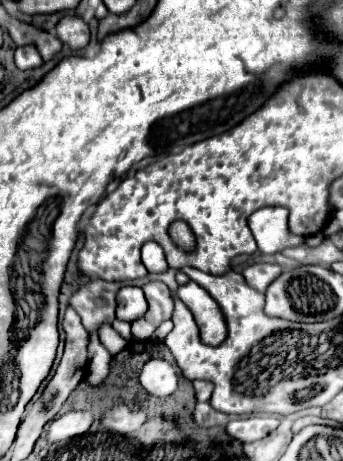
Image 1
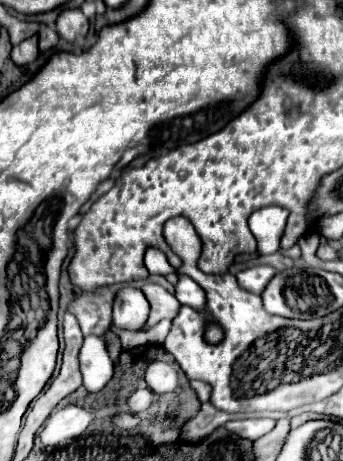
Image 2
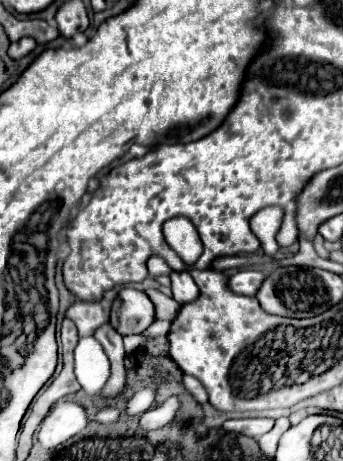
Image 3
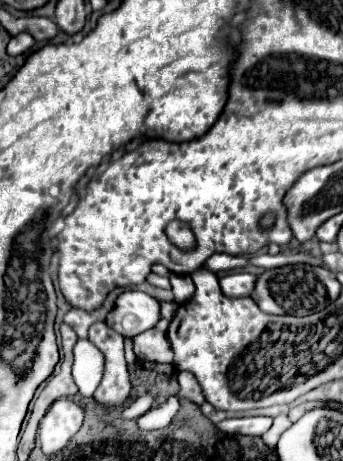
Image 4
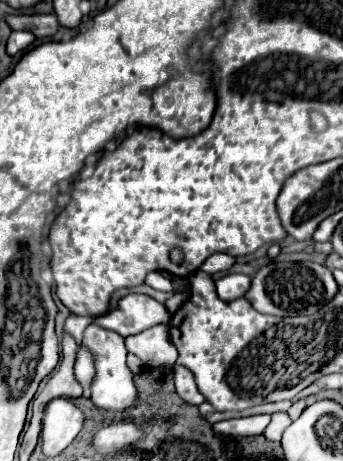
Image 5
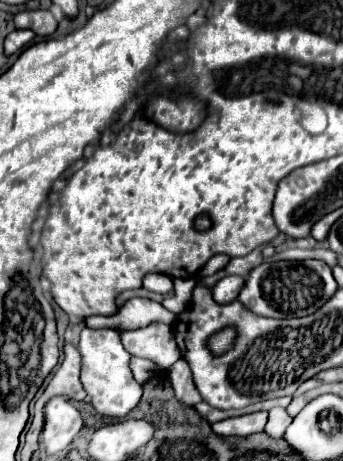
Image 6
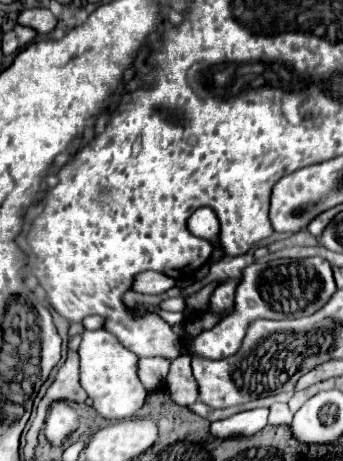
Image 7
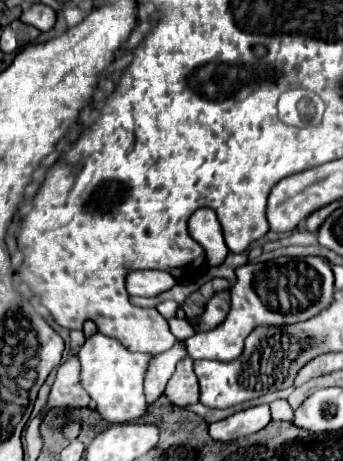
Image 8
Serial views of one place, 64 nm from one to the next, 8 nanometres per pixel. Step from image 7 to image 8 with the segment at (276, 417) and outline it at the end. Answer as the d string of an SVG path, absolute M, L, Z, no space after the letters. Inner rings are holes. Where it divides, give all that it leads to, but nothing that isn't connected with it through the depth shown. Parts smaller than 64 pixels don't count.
M288 400L270 402L270 410L272 410L272 420L292 420L294 416L294 410L288 404Z

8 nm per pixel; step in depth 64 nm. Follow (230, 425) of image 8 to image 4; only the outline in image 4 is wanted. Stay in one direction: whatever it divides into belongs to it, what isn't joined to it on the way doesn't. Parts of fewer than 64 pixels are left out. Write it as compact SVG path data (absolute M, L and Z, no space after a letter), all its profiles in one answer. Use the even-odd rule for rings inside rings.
M254 416L254 418L234 418L222 420L216 428L224 434L246 434L246 436L262 436L272 426L272 418Z

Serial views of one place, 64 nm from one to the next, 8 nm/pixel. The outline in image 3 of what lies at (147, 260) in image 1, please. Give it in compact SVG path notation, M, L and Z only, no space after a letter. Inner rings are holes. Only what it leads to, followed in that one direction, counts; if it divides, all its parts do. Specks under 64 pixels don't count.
M152 256L152 258L148 260L148 270L150 270L152 276L162 276L162 274L170 274L170 272L172 272L172 270L168 268L168 264L166 264L162 258L158 258L158 256Z

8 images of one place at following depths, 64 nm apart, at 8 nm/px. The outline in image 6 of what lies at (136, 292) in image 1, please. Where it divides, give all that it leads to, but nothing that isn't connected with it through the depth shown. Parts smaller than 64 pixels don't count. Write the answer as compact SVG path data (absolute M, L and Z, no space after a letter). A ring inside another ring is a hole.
M132 298L114 316L88 316L86 326L134 330L134 328L148 326L150 322L164 322L164 324L172 326L176 322L176 318L178 318L176 314L168 312L158 302L152 302L146 298Z

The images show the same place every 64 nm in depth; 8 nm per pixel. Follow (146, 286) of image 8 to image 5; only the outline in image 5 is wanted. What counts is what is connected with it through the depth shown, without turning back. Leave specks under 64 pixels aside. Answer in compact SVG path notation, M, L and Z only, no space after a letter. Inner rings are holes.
M150 272L146 276L146 284L152 286L154 290L162 290L162 292L172 292L174 290L172 280L166 274L162 274L162 272Z

